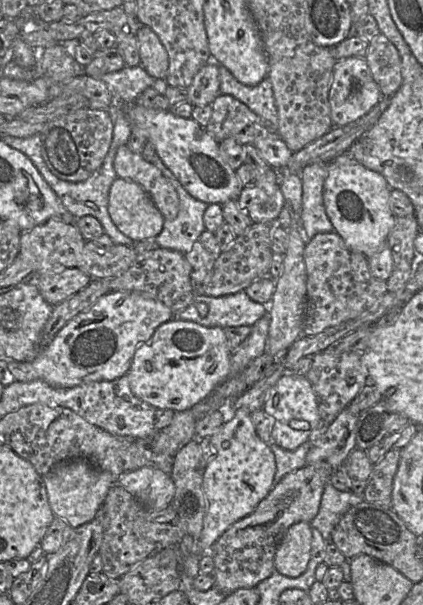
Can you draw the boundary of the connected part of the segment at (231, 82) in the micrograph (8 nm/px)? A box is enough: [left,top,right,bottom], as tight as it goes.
[218,65,278,132]

